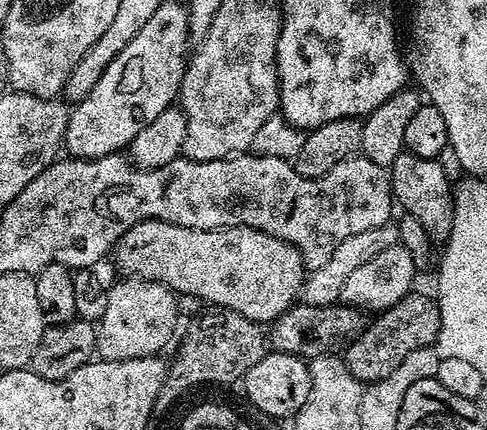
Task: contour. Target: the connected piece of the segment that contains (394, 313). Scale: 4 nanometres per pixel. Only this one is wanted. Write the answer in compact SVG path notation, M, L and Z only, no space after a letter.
M419 291L407 293L402 299L398 299L398 303L377 312L373 317L342 353L350 375L354 375L354 379L361 383L386 379L386 375L390 375L390 371L394 371L394 367L398 367L398 363L402 363L402 359L410 355L410 351L436 344L436 336L440 330L440 308L429 294L427 297Z

